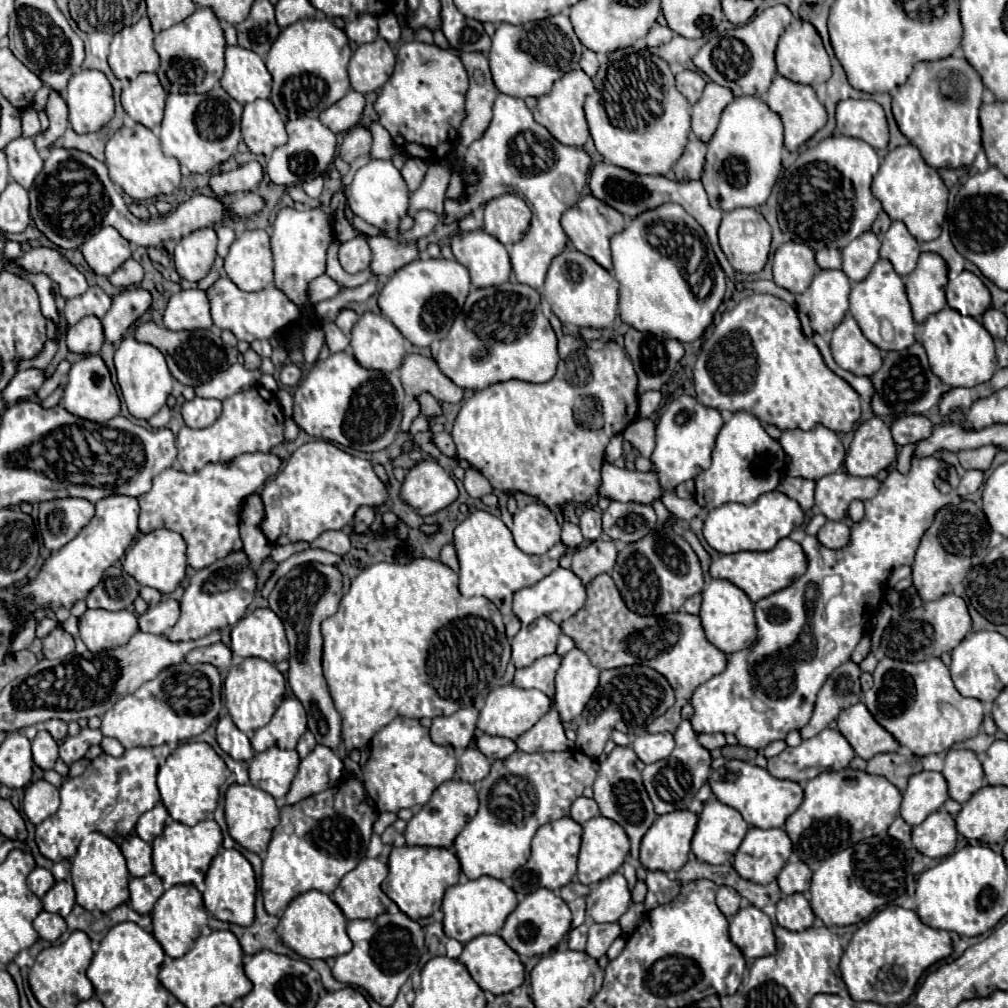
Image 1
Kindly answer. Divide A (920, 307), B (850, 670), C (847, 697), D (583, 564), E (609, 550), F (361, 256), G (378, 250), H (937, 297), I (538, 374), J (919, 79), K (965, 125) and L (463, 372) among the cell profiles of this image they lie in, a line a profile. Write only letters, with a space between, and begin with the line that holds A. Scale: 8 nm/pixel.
A H
B C
D E
F
G
I L
J K

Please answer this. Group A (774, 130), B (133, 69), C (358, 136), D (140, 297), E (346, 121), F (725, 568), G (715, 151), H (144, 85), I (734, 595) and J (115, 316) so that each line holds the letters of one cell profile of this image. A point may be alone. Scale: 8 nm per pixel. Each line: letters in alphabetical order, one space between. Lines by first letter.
A G
B
C
D J
E
F
H
I

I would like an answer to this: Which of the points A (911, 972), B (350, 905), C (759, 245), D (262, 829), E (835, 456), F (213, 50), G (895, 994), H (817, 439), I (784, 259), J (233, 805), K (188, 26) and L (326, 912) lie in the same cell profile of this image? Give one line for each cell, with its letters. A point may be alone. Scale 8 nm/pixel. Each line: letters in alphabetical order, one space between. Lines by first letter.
A G
B
C
D J
E H
F K
I
L

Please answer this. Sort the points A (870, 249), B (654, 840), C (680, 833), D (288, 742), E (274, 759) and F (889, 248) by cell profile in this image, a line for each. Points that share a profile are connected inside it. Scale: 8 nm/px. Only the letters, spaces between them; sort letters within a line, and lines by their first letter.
A
B C
D
E
F

